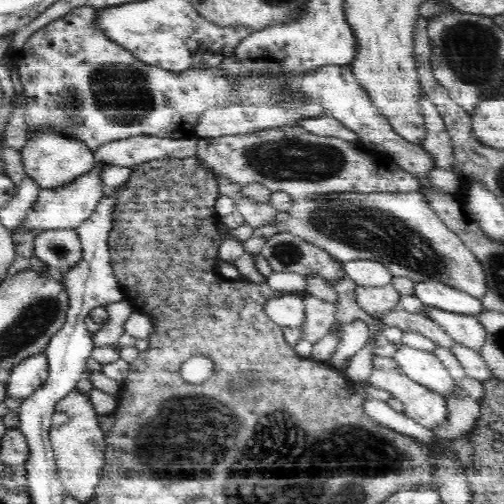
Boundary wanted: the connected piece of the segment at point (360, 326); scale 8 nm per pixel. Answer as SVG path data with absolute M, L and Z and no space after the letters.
M354 320L342 326L340 335L341 342L337 352L331 356L328 363L339 372L344 372L350 358L369 342L370 333L364 321Z

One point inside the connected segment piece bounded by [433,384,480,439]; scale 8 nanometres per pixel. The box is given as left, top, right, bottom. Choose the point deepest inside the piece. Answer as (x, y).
(463, 412)

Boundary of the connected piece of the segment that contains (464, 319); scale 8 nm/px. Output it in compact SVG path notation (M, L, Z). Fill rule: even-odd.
M425 305L425 314L439 324L453 342L472 348L479 354L482 352L488 334L475 315L456 314L430 305Z

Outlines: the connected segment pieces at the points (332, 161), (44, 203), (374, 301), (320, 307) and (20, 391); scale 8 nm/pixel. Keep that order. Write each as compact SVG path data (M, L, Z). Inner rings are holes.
M282 125L218 138L200 138L196 157L218 177L228 177L238 185L260 183L269 191L287 192L292 199L318 198L326 193L398 193L421 188L420 179L404 170L383 151L370 151L360 142L320 136L300 125Z
M95 163L89 173L81 174L71 183L56 187L55 189L40 189L38 198L28 211L28 214L26 214L26 218L14 230L33 232L33 234L40 234L44 230L68 227L76 230L76 228L80 227L80 224L83 224L92 216L94 209L98 206L98 201L103 197L100 172L104 168L108 168L108 166L112 166L112 163Z
M392 284L387 286L357 286L355 289L358 306L368 313L372 318L377 319L388 311L399 306L400 293Z
M307 294L303 297L305 304L305 319L299 328L303 339L312 345L330 330L335 322L335 303L326 302L321 298Z
M45 353L27 356L11 370L6 379L6 397L24 400L44 384L48 370L48 357Z

